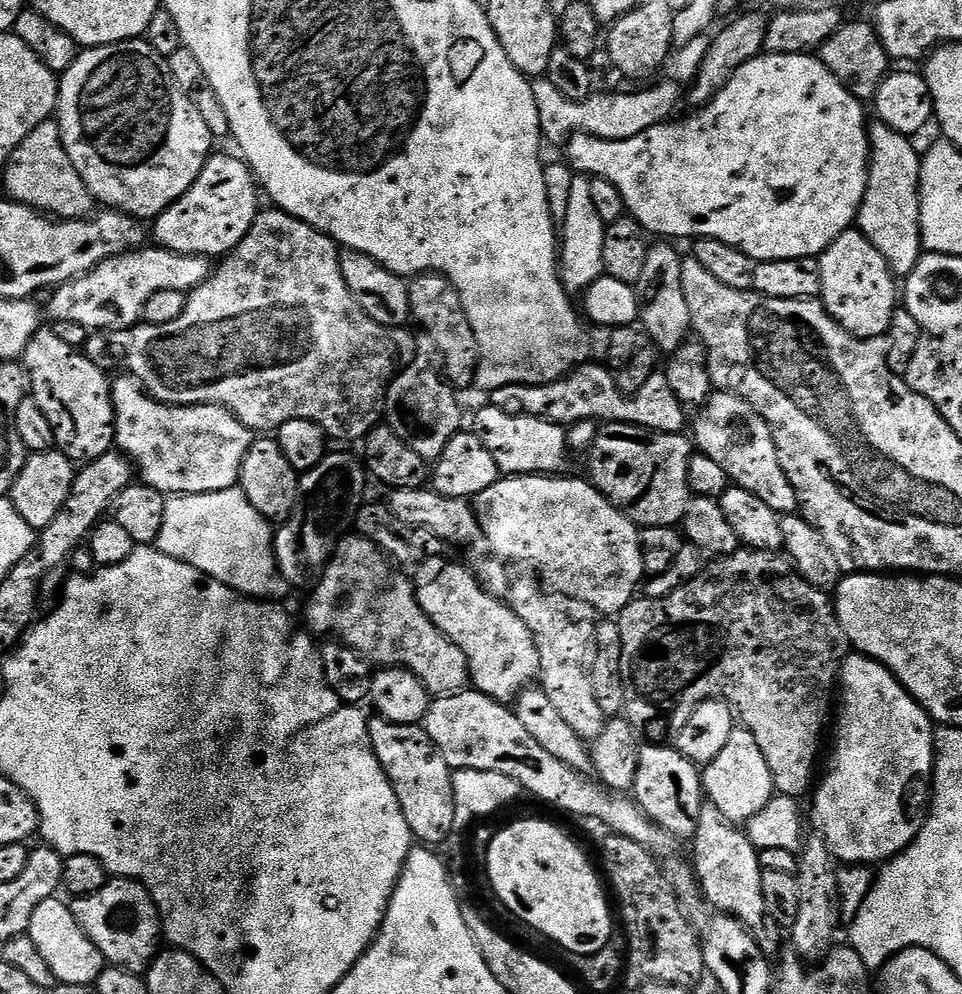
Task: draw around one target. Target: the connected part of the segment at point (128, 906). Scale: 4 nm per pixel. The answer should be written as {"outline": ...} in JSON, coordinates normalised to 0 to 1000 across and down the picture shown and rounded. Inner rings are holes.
{"outline":[[[109,884],[105,893],[78,902],[74,908],[75,925],[113,971],[130,976],[146,976],[163,961],[162,945],[167,945],[168,934],[155,902],[139,886]]]}

